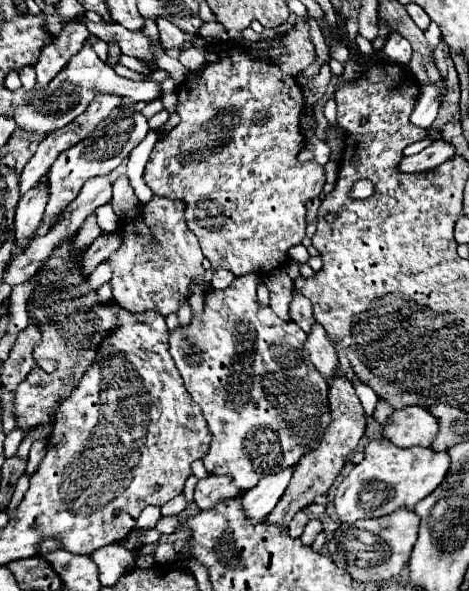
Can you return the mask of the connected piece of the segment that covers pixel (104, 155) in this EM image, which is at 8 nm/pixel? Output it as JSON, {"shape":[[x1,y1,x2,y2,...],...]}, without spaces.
{"shape":[[115,108,93,132,89,138,85,138,83,142,75,144,73,148,61,152,57,156,57,160,53,162,51,170,49,170,49,182,51,182,51,196,45,208,45,216,41,222,41,228,37,230,35,236,43,236,49,232,49,224,53,220,53,216,57,216,61,212,61,208,65,208,69,202,73,202,77,198,77,194,81,192,83,184,89,178,95,176,107,176,111,170,115,170,127,156,129,152,147,136,149,132,149,124,147,118,131,108]]}

